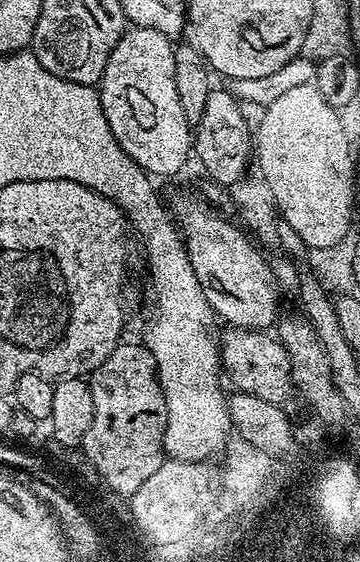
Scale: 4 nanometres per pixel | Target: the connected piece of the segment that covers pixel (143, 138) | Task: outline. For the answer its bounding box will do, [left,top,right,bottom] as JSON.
[99,27,195,178]

